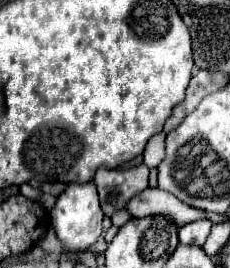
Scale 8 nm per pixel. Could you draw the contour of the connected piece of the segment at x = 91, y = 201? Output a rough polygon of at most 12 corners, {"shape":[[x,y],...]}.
{"shape":[[93,182],[69,184],[51,210],[65,250],[87,250],[103,228]]}

